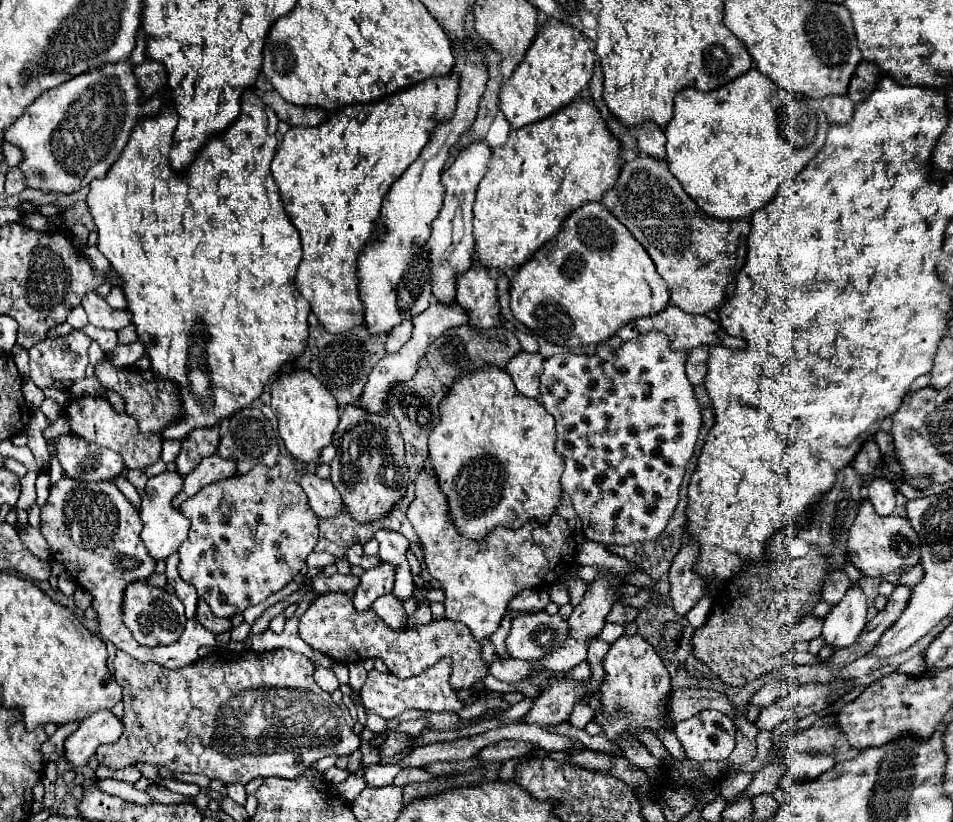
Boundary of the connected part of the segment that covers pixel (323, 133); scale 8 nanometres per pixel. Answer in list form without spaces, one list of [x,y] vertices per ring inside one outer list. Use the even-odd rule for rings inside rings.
[[[450,72],[446,76],[432,76],[422,80],[398,94],[380,98],[368,104],[350,104],[332,112],[326,122],[314,128],[290,128],[282,146],[272,160],[272,176],[280,190],[280,198],[286,206],[286,214],[300,234],[302,242],[302,262],[296,272],[296,288],[310,302],[312,312],[322,322],[326,332],[342,334],[364,322],[362,300],[358,298],[358,256],[370,240],[380,234],[378,218],[380,206],[398,176],[422,154],[424,146],[430,142],[430,134],[442,120],[454,116],[458,102],[458,74]]]

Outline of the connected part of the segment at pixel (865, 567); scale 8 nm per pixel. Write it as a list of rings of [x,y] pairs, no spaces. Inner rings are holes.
[[[862,500],[858,506],[858,514],[854,524],[848,530],[848,556],[856,568],[860,568],[866,576],[886,576],[892,570],[902,566],[914,566],[920,562],[920,542],[918,534],[910,526],[906,518],[896,516],[880,516],[874,512],[870,500]]]

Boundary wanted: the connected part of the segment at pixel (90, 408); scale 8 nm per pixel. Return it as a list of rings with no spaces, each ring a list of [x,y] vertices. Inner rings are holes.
[[[82,396],[82,398],[70,400],[64,406],[64,412],[70,416],[72,432],[76,436],[84,438],[90,444],[98,444],[98,446],[104,446],[104,448],[110,448],[110,450],[118,452],[124,460],[126,470],[132,470],[132,468],[144,470],[146,466],[154,464],[160,458],[162,436],[152,436],[152,434],[138,432],[136,420],[128,414],[118,414],[104,396]]]

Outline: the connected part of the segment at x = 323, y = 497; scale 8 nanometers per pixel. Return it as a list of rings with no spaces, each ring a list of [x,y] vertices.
[[[306,472],[300,480],[300,486],[306,492],[310,508],[316,512],[316,516],[330,518],[342,510],[340,492],[332,484],[332,480],[324,480],[318,478],[314,472]]]

